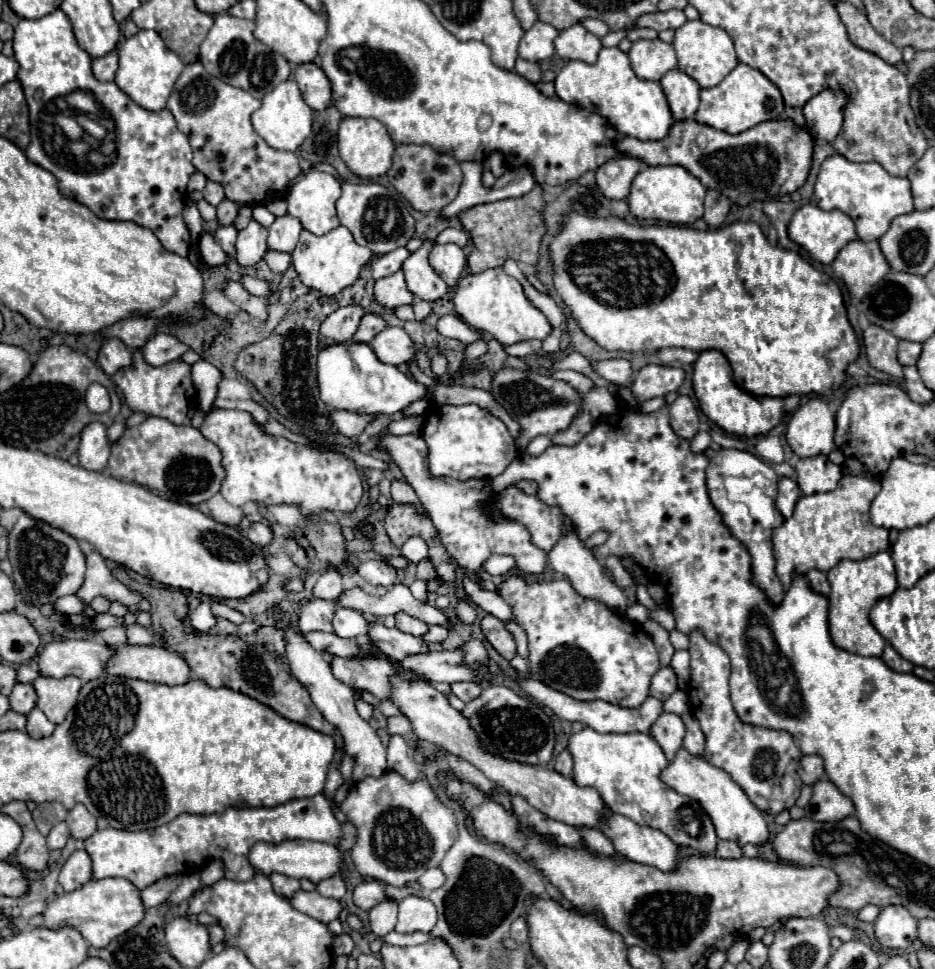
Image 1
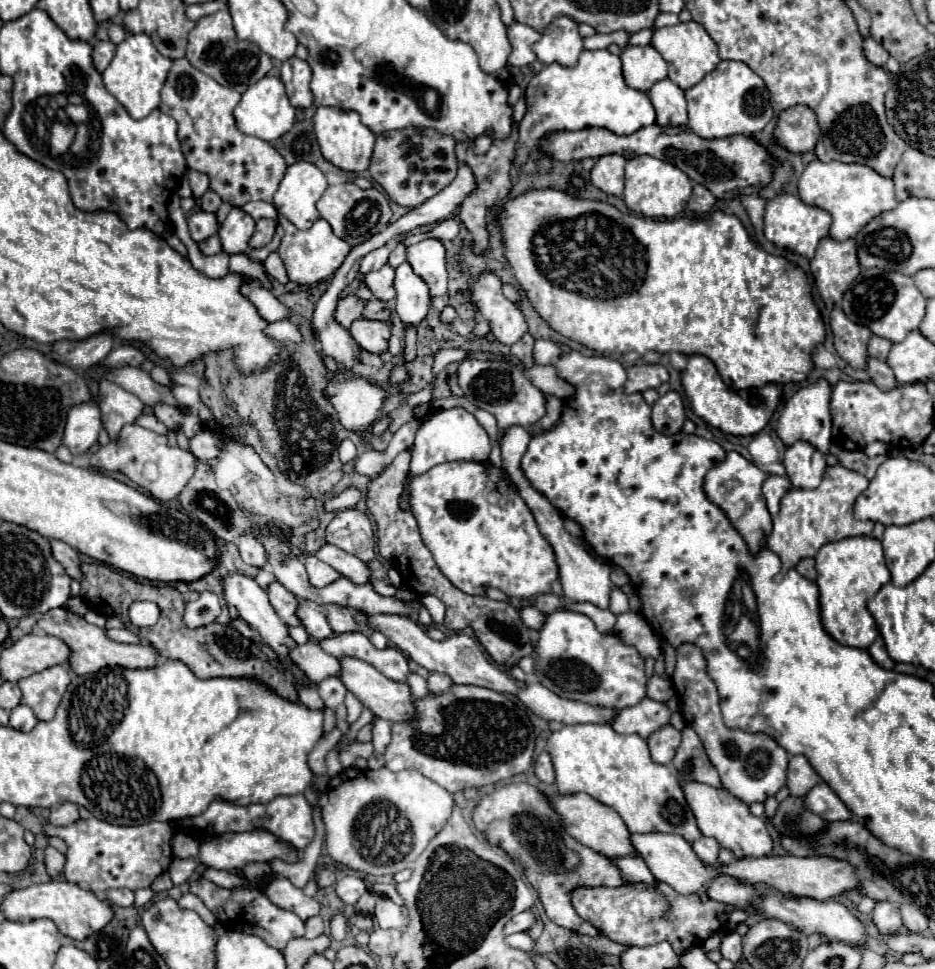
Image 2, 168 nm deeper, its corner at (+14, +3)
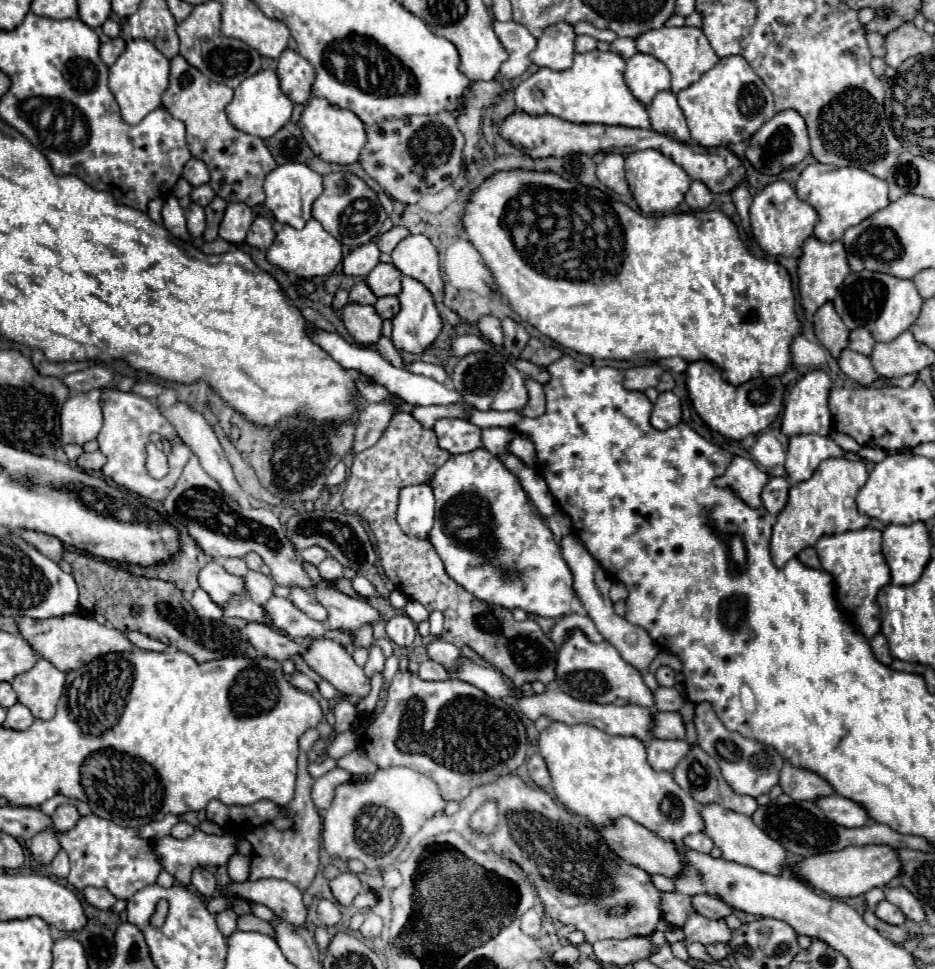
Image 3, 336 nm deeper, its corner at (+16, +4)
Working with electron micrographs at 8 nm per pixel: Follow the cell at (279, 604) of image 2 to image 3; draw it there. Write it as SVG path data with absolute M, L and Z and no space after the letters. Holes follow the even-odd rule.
M248 570L248 574L244 576L244 582L246 582L246 590L248 590L250 598L256 604L264 604L264 600L268 600L272 596L272 588L274 588L272 578L268 578L260 572Z

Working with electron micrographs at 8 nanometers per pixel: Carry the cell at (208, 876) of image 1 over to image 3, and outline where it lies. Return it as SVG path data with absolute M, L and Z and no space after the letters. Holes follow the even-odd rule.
M310 728L302 734L300 738L300 756L298 756L298 782L296 782L296 794L292 798L290 804L286 804L284 808L288 810L294 826L290 830L278 830L272 824L262 824L254 830L250 830L250 844L253 848L252 865L250 868L250 878L252 880L260 880L260 878L278 878L278 880L286 880L292 882L294 886L298 886L300 890L306 890L310 886L310 882L316 876L318 870L318 852L320 852L320 832L322 832L322 818L316 810L316 806L312 804L310 792L312 792L312 784L314 778L306 772L308 766L308 748L312 748L312 744L320 738L316 728Z

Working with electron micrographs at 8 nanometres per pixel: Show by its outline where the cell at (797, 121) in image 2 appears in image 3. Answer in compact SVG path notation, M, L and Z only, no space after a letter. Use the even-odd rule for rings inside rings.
M792 110L778 112L772 120L768 120L768 124L764 124L764 128L760 128L760 132L756 132L756 136L750 138L746 148L746 160L760 174L768 174L768 176L778 176L780 172L800 164L808 154L810 154L810 142L808 142L804 118Z

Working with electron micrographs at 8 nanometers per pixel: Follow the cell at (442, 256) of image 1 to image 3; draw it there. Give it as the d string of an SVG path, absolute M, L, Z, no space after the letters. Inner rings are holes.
M410 234L392 250L392 264L404 274L422 282L432 294L442 294L444 282L438 266L438 250L422 234Z

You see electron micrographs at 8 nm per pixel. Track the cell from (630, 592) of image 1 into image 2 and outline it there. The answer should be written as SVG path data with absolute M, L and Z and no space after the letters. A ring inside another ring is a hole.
M612 587L612 593L610 593L610 611L612 613L626 613L628 611L628 597L626 593L620 589L620 587Z

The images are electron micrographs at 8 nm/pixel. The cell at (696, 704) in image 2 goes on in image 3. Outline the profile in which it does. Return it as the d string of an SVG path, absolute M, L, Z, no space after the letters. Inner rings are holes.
M698 704L696 706L696 718L694 718L696 730L698 730L698 746L708 752L724 772L724 780L730 784L734 792L746 794L746 796L760 796L770 792L772 786L778 784L778 774L784 764L784 758L772 748L758 740L750 740L740 736L738 732L726 730L726 726L718 720L710 704Z

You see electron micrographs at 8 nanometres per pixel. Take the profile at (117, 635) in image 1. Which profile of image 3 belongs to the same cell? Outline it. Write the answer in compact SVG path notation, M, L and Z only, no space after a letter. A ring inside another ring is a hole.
M128 632L126 636L134 646L138 646L142 650L154 650L154 652L166 652L168 650L168 644L164 644L164 642L156 640L156 638L150 638L150 636L142 634L142 632Z

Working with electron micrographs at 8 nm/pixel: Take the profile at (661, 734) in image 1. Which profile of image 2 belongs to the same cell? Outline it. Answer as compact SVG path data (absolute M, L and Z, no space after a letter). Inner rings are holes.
M664 725L658 731L654 731L646 741L648 741L650 755L654 757L654 761L668 765L676 753L676 749L678 749L680 731L674 729L672 725Z

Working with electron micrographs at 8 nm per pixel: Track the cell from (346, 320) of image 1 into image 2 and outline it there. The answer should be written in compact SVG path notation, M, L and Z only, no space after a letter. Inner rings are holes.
M348 295L344 299L338 301L336 305L336 311L334 311L334 319L344 327L344 329L350 329L350 325L362 315L362 309L364 309L364 301L358 299L356 295Z

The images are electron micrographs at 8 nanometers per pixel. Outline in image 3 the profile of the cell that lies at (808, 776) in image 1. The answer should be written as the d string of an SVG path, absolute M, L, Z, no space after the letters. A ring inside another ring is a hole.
M784 762L780 772L780 786L784 794L792 796L794 800L818 800L822 796L834 794L834 788L816 772L808 772L804 768L794 768L792 764Z

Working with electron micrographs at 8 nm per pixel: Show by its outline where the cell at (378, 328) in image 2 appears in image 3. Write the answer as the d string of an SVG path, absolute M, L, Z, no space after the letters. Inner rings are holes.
M348 302L342 308L342 322L358 344L374 344L380 338L382 318L376 314L374 306Z

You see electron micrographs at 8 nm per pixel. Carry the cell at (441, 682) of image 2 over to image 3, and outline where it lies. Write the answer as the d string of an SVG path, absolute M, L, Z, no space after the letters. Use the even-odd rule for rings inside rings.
M424 660L424 662L420 664L418 676L420 676L422 680L448 680L448 678L450 678L448 672L446 672L446 668L444 668L442 664L434 662L434 660Z

